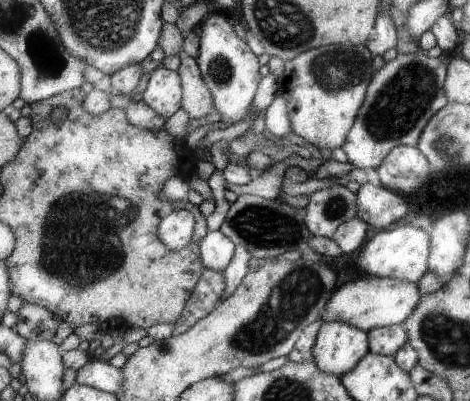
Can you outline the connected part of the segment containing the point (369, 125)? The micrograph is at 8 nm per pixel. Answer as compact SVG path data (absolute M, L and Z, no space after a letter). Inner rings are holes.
M423 50L418 53L400 53L392 61L386 62L385 66L373 75L360 114L357 115L356 123L349 131L347 142L342 146L348 154L349 161L356 168L376 169L384 163L384 158L387 158L389 153L399 145L417 147L429 121L450 102L446 92L447 78L448 63L443 58L427 56L426 51Z

